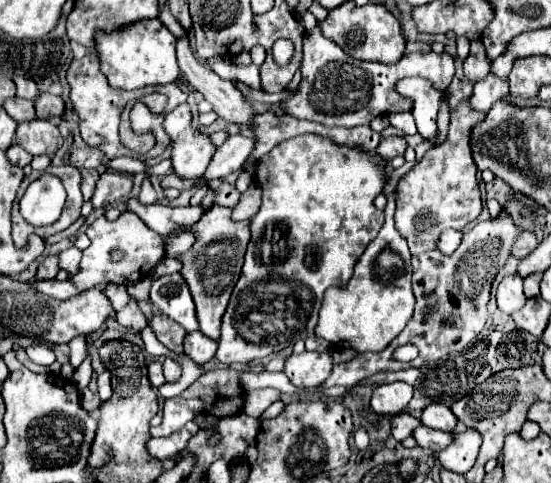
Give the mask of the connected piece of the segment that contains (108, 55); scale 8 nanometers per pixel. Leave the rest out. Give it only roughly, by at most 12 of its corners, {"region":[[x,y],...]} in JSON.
{"region":[[160,19],[96,33],[110,87],[134,91],[180,75]]}

